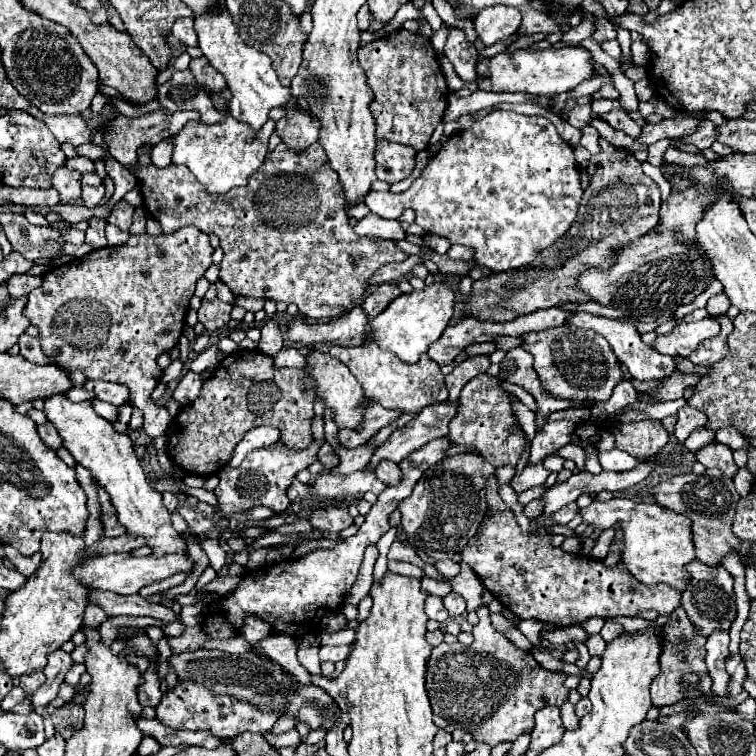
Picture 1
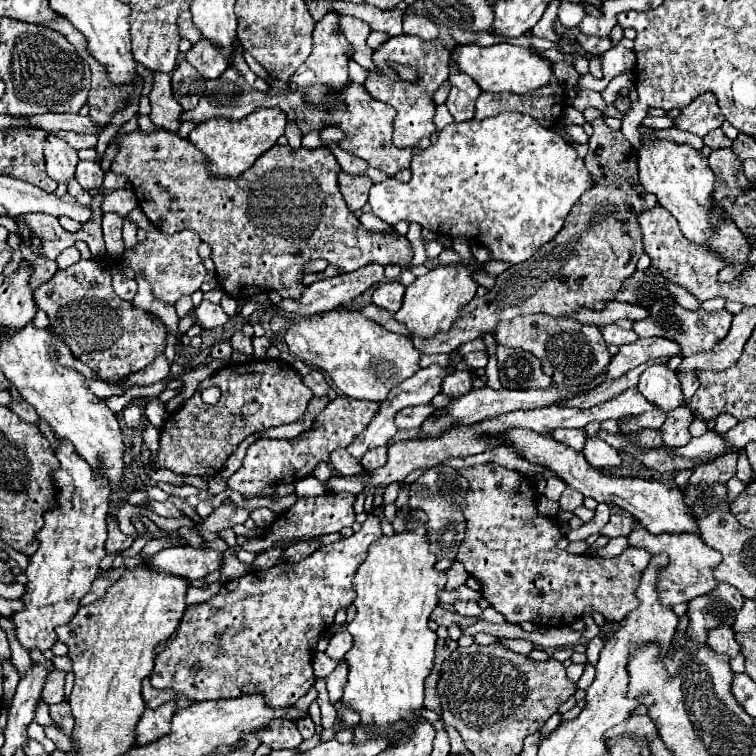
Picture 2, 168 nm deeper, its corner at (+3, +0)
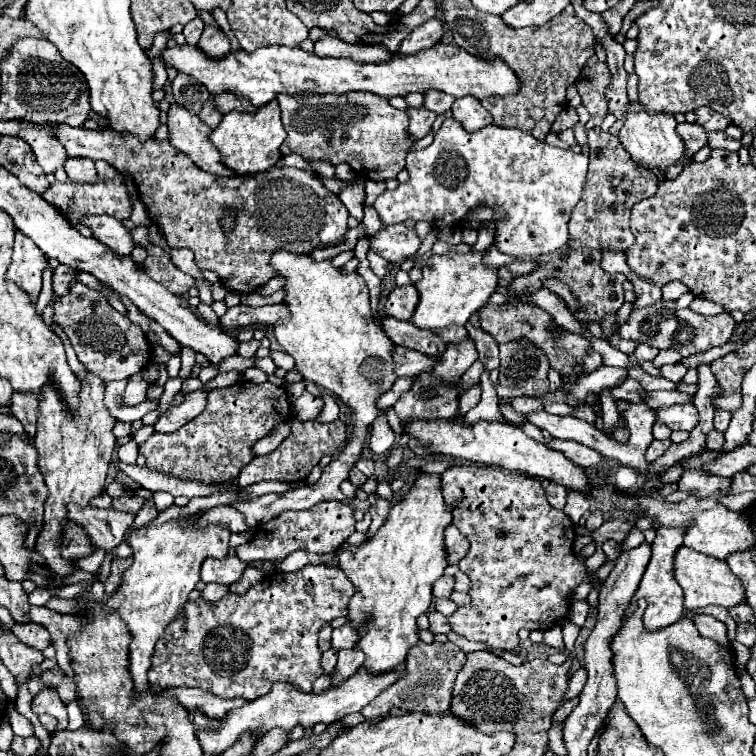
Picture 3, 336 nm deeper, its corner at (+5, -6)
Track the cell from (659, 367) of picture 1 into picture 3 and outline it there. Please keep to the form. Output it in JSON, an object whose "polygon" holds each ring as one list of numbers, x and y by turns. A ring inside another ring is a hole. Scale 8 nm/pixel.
{"polygon":[[674,404,654,408,656,420,666,424,670,430,692,430,698,424,698,412,692,404]]}

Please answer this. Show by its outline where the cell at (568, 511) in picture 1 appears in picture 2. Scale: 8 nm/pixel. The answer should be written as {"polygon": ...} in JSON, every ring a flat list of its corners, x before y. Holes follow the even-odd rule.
{"polygon":[[566,488,564,494,562,494,562,498,560,498,558,502,560,502,560,508,562,508,562,510,574,512,578,506,582,506,584,496,578,494,578,490,574,490,574,488]]}

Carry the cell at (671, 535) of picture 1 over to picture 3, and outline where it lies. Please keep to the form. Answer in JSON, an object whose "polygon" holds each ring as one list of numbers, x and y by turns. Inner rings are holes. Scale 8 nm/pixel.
{"polygon":[[680,546,674,554,674,578,684,590,684,608,704,608,704,606,724,606,730,608,738,602,744,602,744,588,740,580,732,574,724,560,700,554,688,546]]}

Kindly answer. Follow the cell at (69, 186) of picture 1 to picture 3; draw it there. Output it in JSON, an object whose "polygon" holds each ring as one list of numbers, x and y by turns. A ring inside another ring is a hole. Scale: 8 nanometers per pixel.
{"polygon":[[24,122,24,132,20,132,20,138,28,140,38,164,46,174,54,174,58,168,64,168,68,154,54,136,48,136,48,132,36,128,36,124]]}

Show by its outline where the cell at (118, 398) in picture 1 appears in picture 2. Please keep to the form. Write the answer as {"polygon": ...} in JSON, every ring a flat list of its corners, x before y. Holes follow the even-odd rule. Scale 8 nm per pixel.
{"polygon":[[164,352,158,354,158,358,154,362,150,362,144,370,136,372,130,376,130,380,126,384,122,384,124,390,128,390,132,384,140,384,140,386,146,386,146,384,154,384,154,382,160,382,168,376,170,372,170,362,166,360]]}

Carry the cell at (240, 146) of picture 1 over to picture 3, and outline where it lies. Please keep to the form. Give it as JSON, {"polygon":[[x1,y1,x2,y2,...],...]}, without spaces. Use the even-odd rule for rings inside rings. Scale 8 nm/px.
{"polygon":[[272,100,258,108,254,114,230,112,222,118,218,128,214,128,208,140,218,148,224,166,236,174,254,174,268,170,280,160,280,146,286,138,286,130,280,122,280,106]]}

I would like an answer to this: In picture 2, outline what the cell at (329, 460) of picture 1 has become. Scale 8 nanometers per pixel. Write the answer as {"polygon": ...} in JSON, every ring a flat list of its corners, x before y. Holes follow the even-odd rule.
{"polygon":[[336,450,336,452,332,452,330,464,332,464,342,476,360,476,360,472,364,470,362,464,360,464,354,456,346,454,346,450]]}

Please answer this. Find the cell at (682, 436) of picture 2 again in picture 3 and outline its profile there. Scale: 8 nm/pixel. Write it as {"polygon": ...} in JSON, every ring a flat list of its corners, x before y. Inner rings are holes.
{"polygon":[[668,438,668,440,654,440,654,442,648,446,646,458,654,462,654,460,656,460,658,456,662,456,670,446,672,446,672,440,670,440,670,438]]}

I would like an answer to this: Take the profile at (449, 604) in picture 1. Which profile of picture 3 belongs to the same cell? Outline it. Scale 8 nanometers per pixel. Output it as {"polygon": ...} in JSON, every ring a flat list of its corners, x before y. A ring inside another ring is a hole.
{"polygon":[[442,576,440,580,436,580,432,592,434,592,434,598,450,598,450,594,454,592,454,578]]}

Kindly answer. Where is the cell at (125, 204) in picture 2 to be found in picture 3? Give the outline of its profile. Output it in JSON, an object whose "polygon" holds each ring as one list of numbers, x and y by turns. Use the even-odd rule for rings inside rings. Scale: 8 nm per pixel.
{"polygon":[[98,178,94,184,76,184,72,180,66,182,52,182,48,192,42,194,44,200,48,200,50,204,54,204,72,226,78,224,78,216,82,214,108,214,114,216,118,220,124,220,130,216,130,200,128,200,128,192,126,186,122,182,122,178,114,178,114,180,102,180]]}

